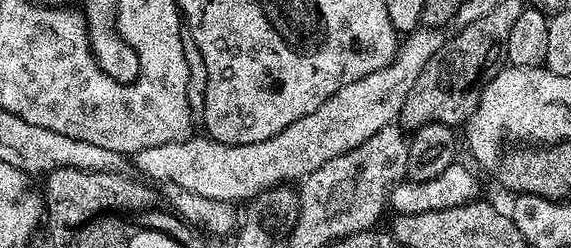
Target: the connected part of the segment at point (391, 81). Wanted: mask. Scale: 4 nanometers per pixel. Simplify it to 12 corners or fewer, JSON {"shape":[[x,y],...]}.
{"shape":[[445,42],[390,65],[266,141],[192,135],[133,157],[150,180],[230,203],[301,181],[396,122]]}

